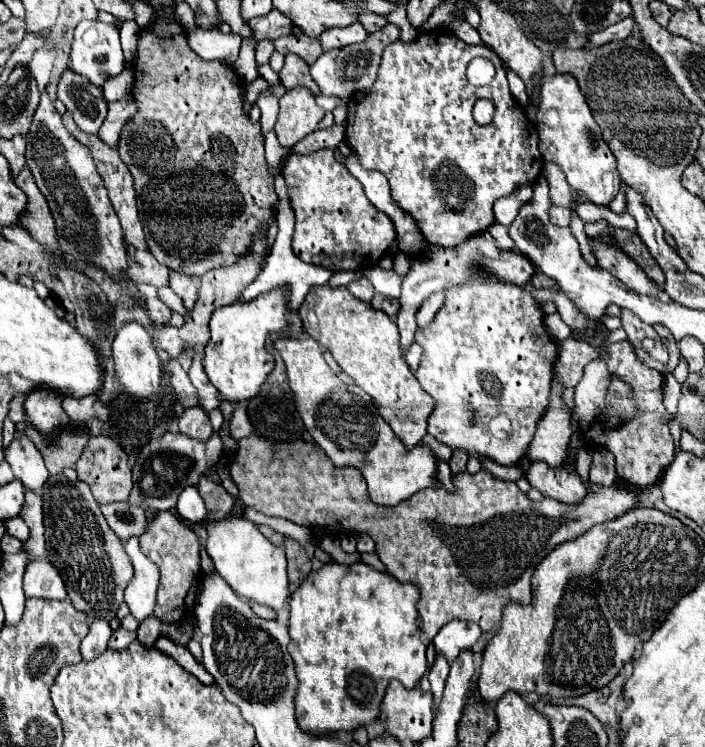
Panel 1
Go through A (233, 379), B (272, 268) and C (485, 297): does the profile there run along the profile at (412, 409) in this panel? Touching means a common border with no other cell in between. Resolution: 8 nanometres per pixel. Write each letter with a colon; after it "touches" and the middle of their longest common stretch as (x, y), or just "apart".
A: touches (301, 319)
B: touches (309, 293)
C: touches (429, 395)

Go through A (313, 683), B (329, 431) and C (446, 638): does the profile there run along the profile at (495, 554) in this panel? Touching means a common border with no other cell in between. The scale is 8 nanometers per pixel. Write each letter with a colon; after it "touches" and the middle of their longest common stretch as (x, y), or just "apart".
A: touches (417, 602)
B: touches (366, 481)
C: touches (457, 620)

